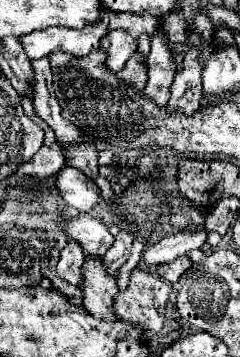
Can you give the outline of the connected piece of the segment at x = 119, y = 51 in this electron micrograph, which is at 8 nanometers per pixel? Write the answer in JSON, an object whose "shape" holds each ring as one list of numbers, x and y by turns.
{"shape":[[109,31,101,39,101,49,107,55,105,67,109,67,113,73,119,73,125,67,125,61,137,51,137,41,129,39,125,31]]}

